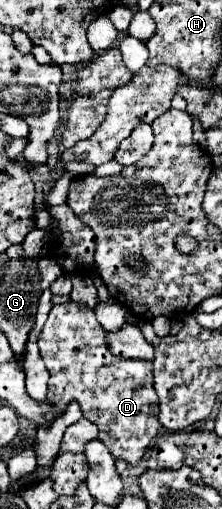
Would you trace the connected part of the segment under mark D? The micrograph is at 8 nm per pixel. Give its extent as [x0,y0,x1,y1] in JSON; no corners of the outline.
[37,301,163,465]

